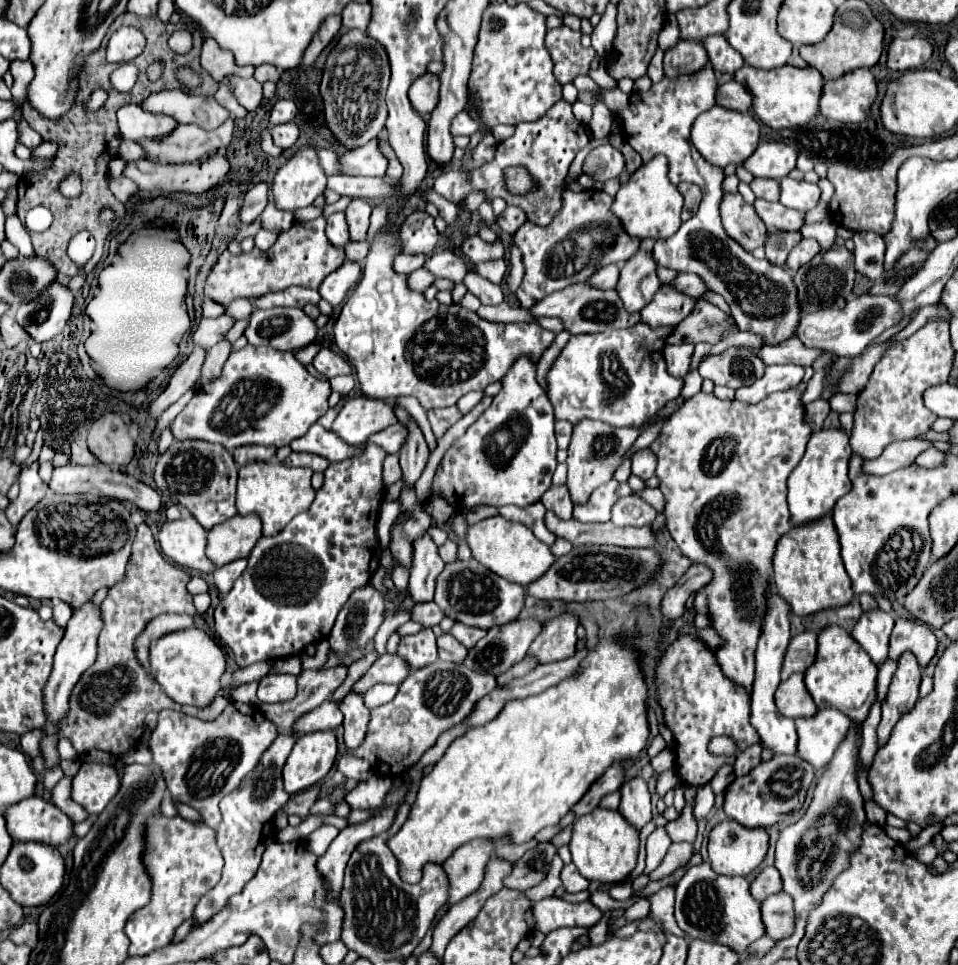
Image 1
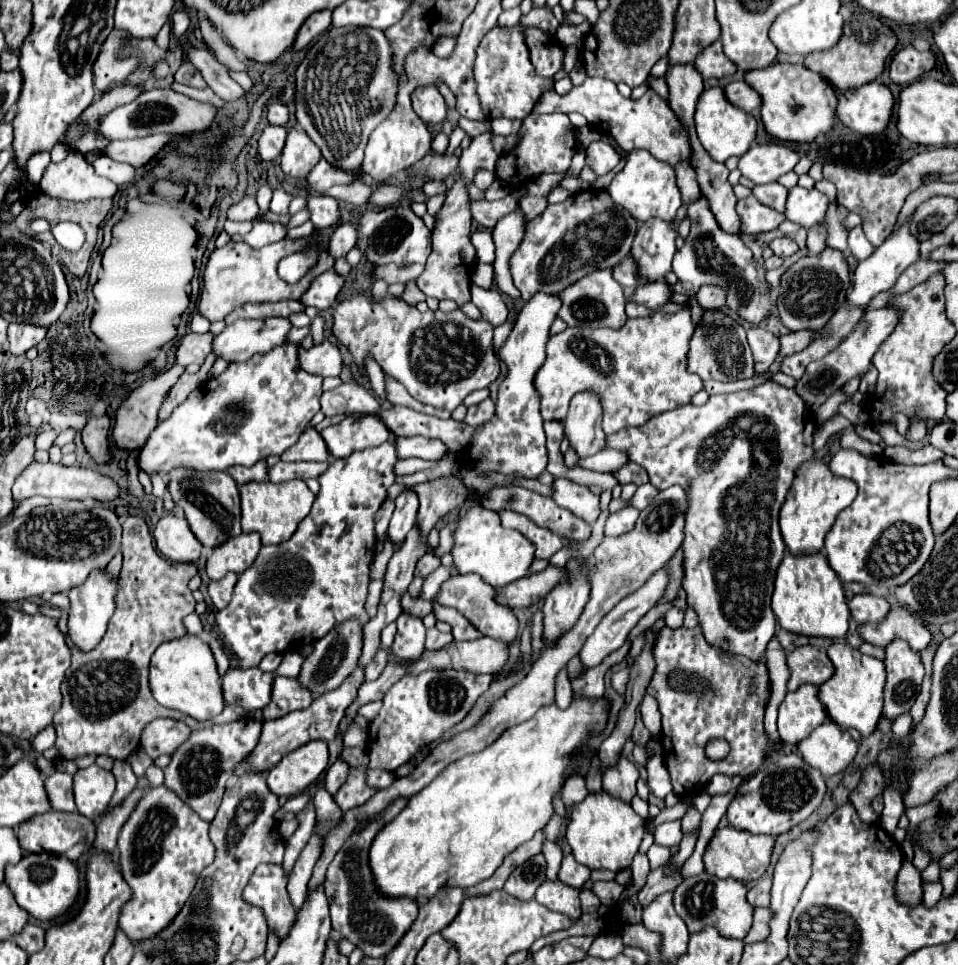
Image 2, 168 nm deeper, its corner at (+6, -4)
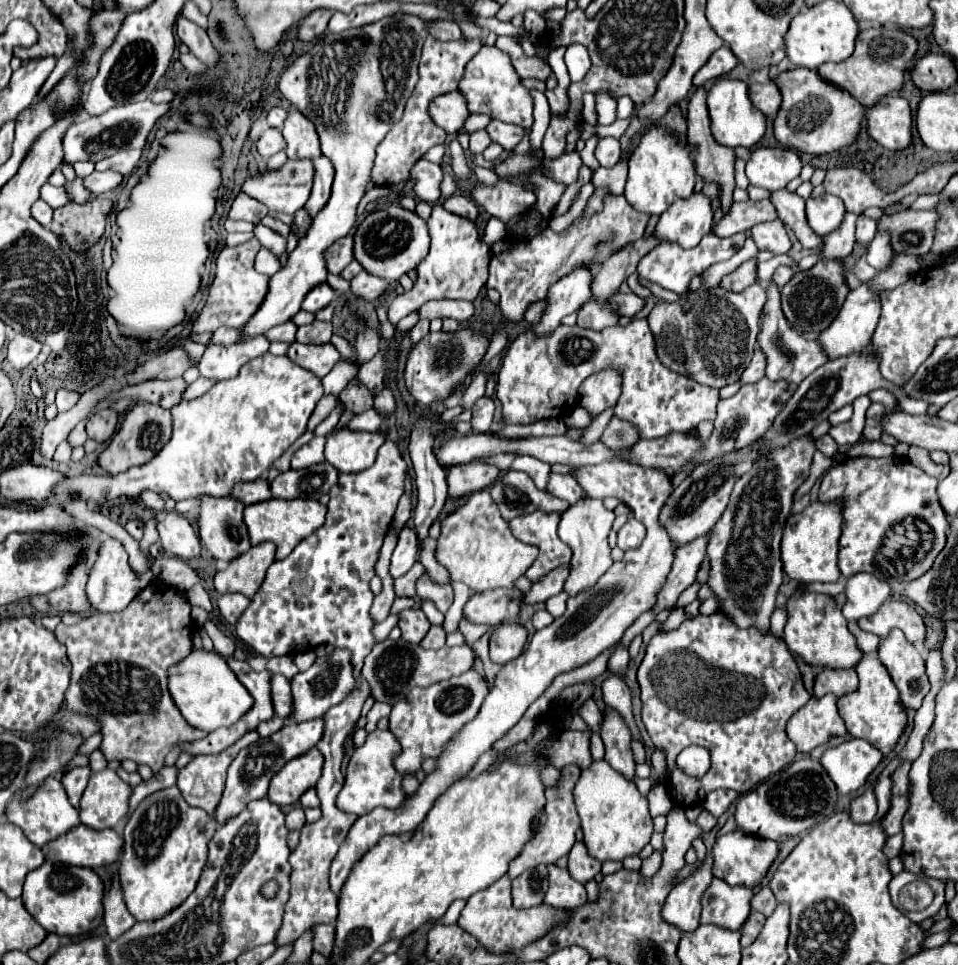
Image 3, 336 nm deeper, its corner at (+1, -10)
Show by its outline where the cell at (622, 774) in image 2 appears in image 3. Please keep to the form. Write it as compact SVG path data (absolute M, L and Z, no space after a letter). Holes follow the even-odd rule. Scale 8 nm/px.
M607 709L603 715L601 737L605 743L605 761L619 771L625 779L635 781L635 761L631 753L631 733L615 709Z

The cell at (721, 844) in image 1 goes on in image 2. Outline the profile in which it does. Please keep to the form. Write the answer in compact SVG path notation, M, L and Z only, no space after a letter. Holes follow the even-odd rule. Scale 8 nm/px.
M724 827L718 829L712 837L712 841L706 847L704 853L704 865L706 871L720 877L720 879L738 879L740 883L748 883L748 881L756 881L764 875L764 871L770 865L770 855L774 849L774 837L768 835L752 835L748 831L736 831L734 827Z

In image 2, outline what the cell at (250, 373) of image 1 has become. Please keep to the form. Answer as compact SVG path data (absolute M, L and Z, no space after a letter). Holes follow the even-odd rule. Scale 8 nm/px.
M280 345L268 353L256 353L244 363L230 363L222 375L212 377L194 389L188 399L156 427L152 439L148 439L148 443L138 451L138 469L148 475L158 473L166 477L174 467L194 471L226 471L234 465L252 467L260 459L282 455L296 443L310 419L320 411L318 393L322 393L322 377L306 373L298 365L298 345Z

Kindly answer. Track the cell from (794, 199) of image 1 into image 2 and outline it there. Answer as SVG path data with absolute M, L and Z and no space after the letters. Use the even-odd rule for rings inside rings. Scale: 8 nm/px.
M796 185L788 193L786 219L804 229L810 229L820 223L826 217L826 209L828 197L818 189L802 189Z

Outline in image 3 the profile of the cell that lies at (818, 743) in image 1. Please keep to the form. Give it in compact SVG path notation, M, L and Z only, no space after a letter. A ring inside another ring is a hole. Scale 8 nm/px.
M847 739L837 747L825 749L821 755L821 765L829 773L831 781L837 785L839 793L847 795L857 791L869 777L869 773L879 765L883 753L865 739Z

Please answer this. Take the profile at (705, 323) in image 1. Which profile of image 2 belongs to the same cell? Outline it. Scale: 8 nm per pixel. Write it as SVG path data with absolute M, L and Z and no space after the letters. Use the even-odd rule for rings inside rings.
M702 285L696 297L702 307L722 307L726 303L726 293L718 285Z

